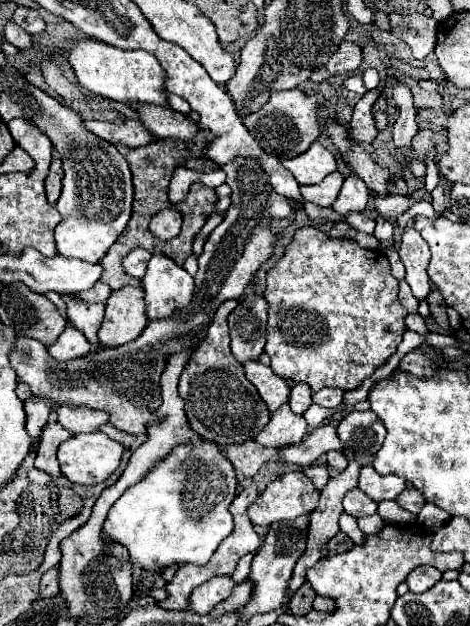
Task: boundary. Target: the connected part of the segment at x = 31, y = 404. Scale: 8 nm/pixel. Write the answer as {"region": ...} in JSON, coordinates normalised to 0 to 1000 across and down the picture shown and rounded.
{"region":[[[68,633],[60,642],[51,642],[51,655],[55,655],[55,665],[60,665],[55,687],[77,703],[85,696],[94,677],[102,674],[102,665],[111,658],[111,639]]]}

